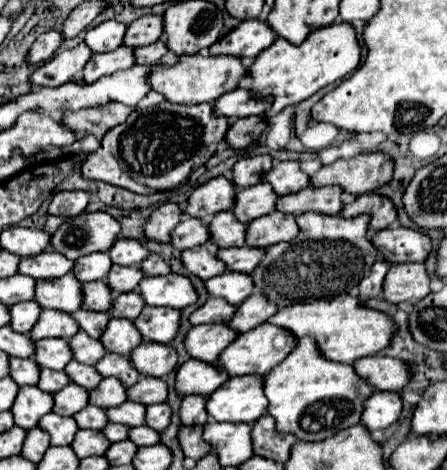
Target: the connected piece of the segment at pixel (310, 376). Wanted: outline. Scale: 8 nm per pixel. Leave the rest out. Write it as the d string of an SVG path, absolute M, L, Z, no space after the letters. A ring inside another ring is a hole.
M300 338L296 350L264 378L264 394L270 400L268 414L274 416L276 428L280 432L292 432L298 440L306 442L320 442L322 438L330 438L340 430L360 424L364 402L372 392L376 392L376 388L364 382L364 378L356 374L354 366L328 362L328 358L316 350L316 342L312 342L312 338ZM304 418L320 422L320 430L312 432L306 428L302 424Z

